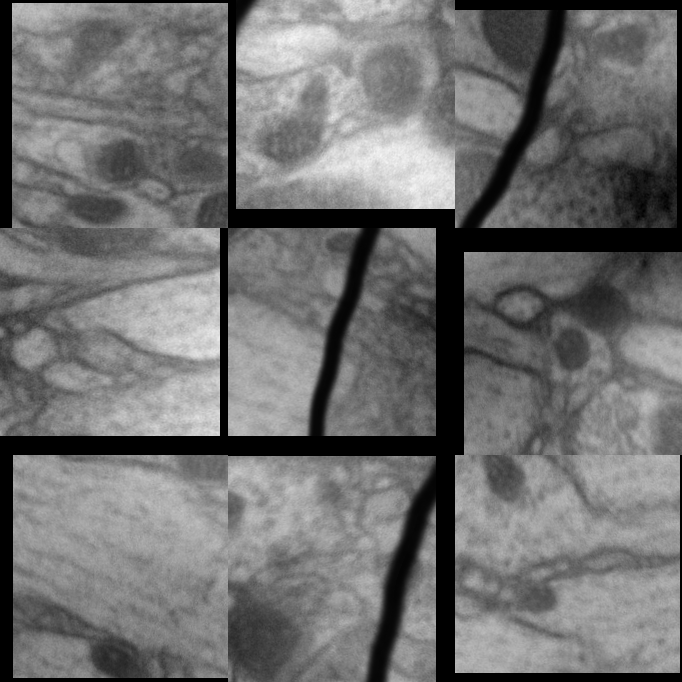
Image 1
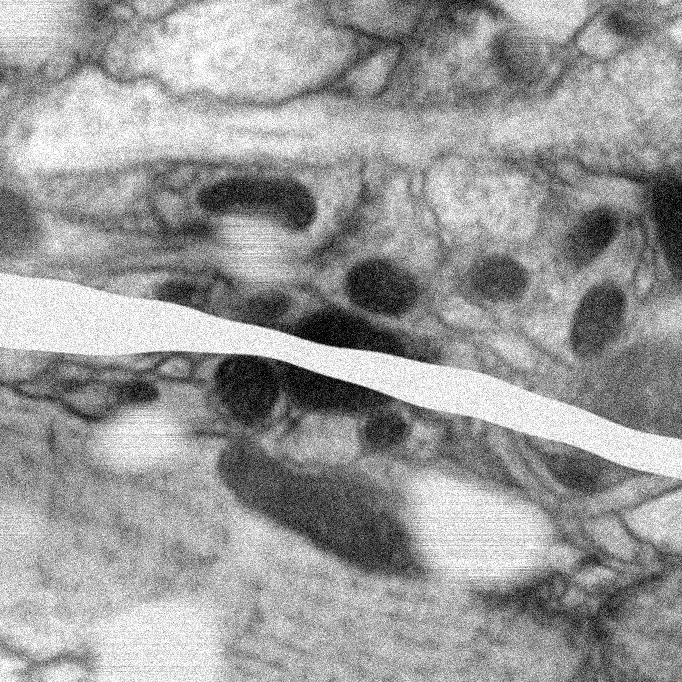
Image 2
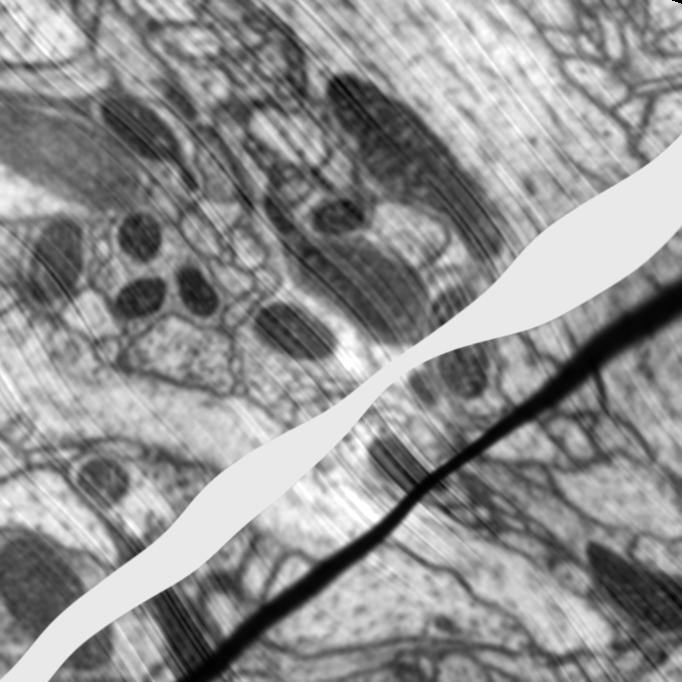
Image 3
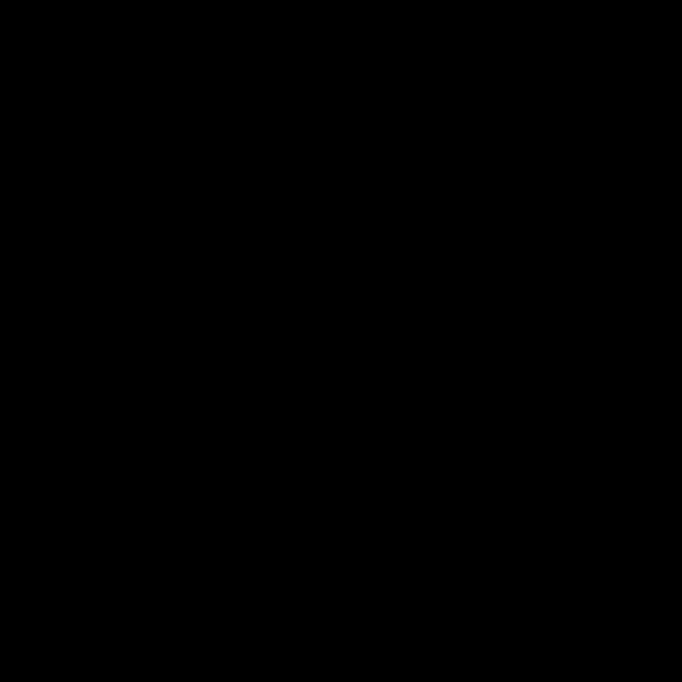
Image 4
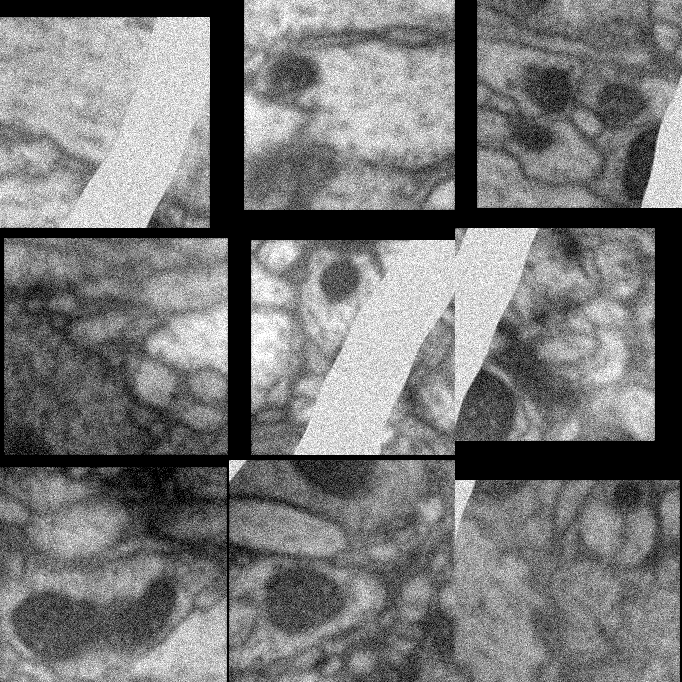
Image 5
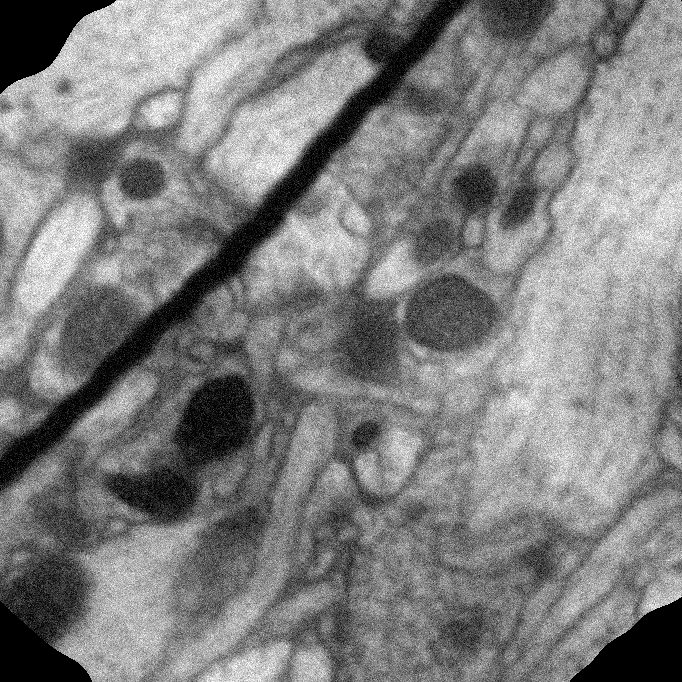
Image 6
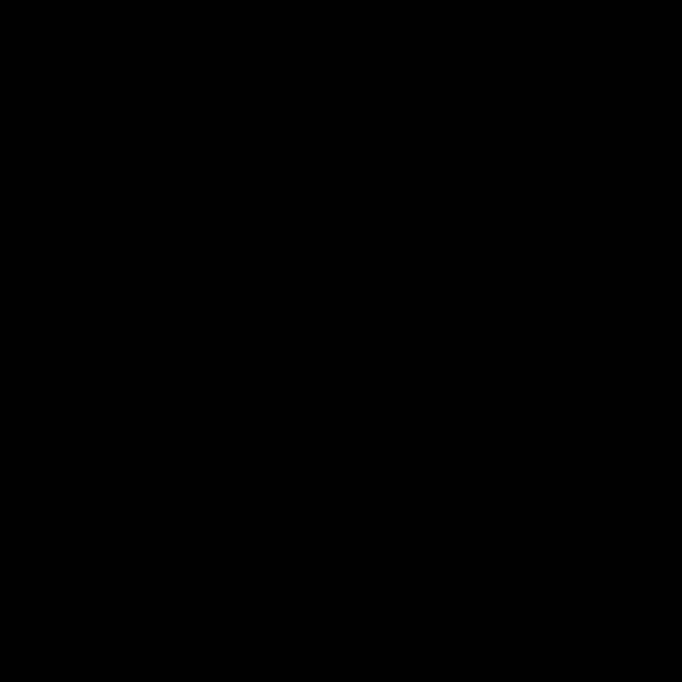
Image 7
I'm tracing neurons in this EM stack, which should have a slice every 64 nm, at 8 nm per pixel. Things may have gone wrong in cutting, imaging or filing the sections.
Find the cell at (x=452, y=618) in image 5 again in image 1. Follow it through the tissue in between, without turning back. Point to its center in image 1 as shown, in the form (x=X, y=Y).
(x=632, y=149)

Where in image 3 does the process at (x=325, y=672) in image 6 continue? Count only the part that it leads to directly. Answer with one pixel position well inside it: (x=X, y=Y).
(x=195, y=41)

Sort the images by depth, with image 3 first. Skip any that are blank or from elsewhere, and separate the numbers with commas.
3, 2, 1, 6, 5

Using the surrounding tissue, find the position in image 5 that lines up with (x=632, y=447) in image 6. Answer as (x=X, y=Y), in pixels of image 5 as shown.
(x=481, y=669)

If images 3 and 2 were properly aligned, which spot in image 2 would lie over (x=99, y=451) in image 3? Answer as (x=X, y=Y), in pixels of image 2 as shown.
(x=528, y=80)

